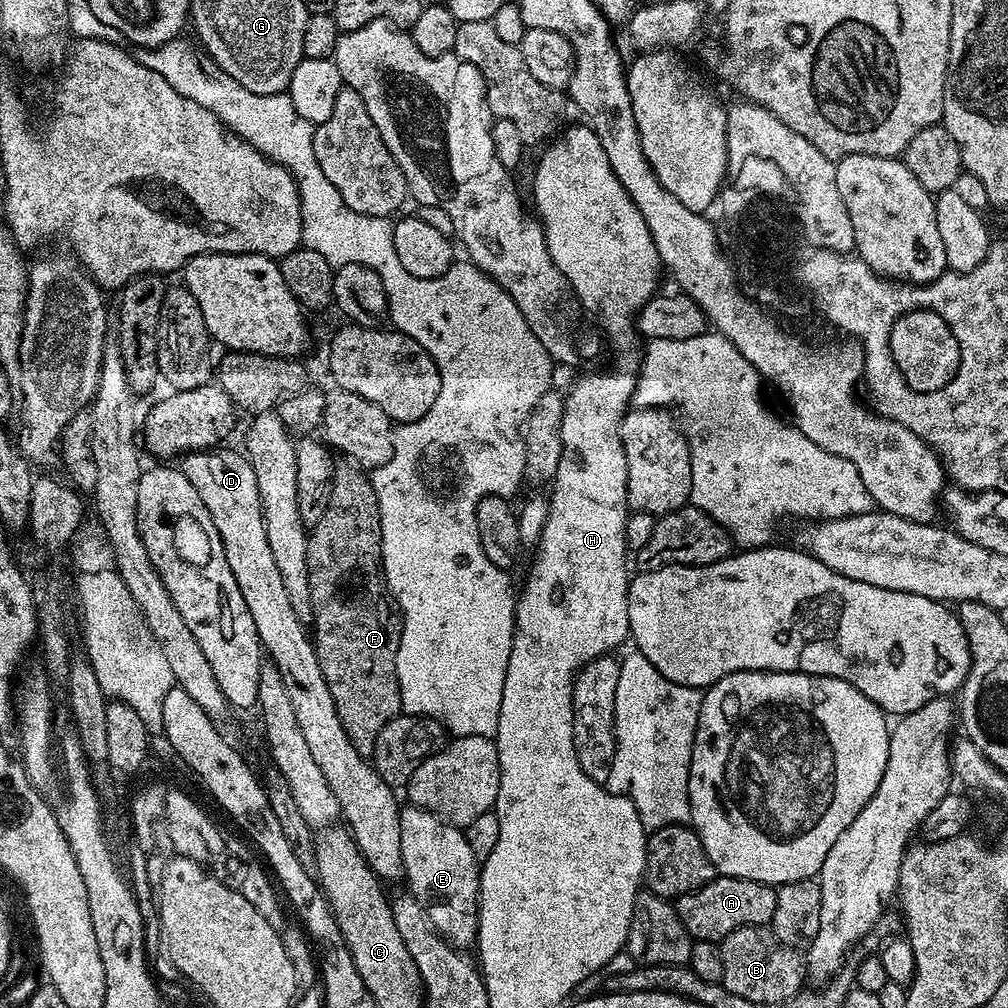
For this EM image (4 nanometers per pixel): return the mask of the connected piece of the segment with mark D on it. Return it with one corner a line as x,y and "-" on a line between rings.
228,446
187,453
178,467
190,486
198,490
198,498
202,498
202,506
206,506
208,519
214,522
214,530
218,530
234,582
238,582
238,590
242,590
250,618
254,618
260,647
271,664
278,666
278,674
282,674
282,683
286,685
290,703
294,706
307,749
337,799
343,823
350,829
358,850
375,876
384,882
403,881
402,804
396,801
397,793
376,773
354,742
350,742
342,718
338,718
338,706
334,706
334,694
330,694
326,674
322,674
313,637
305,624
298,622
286,586
282,586
282,574
278,574
274,554
270,554
254,466
243,451
231,452
224,447

